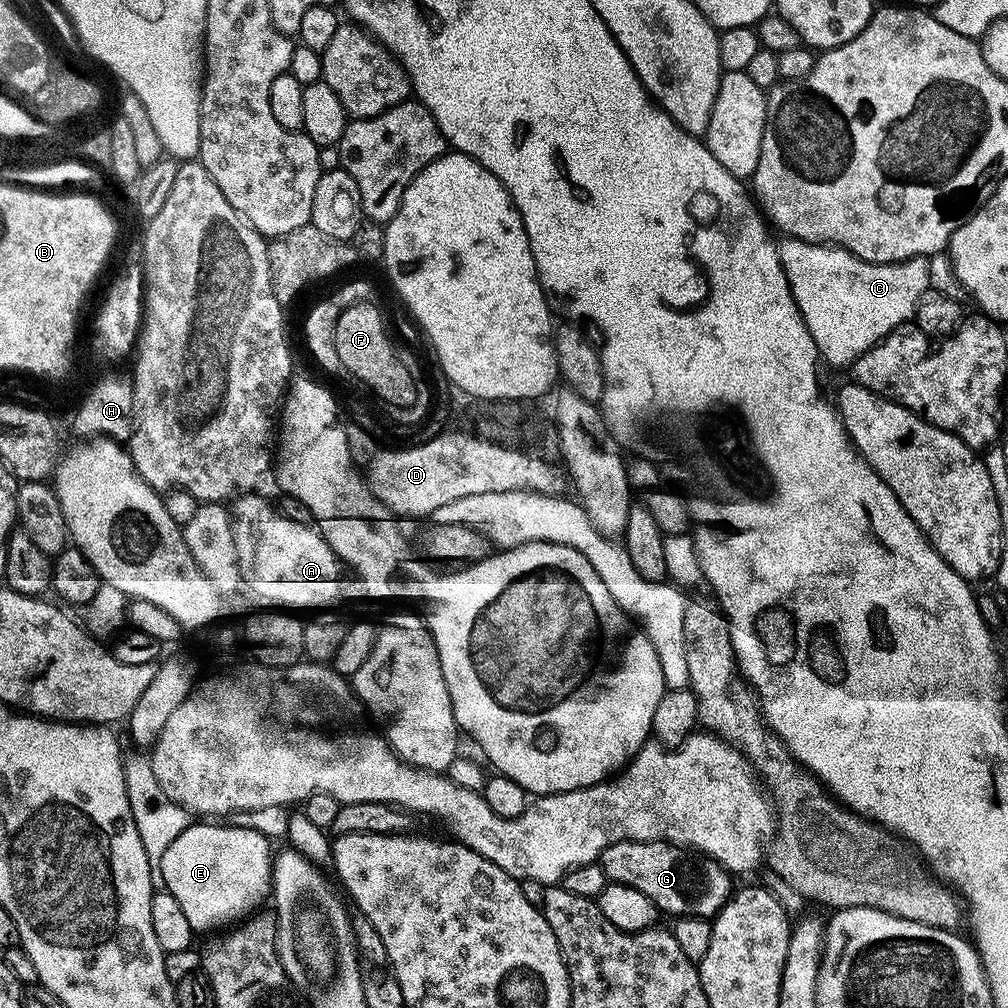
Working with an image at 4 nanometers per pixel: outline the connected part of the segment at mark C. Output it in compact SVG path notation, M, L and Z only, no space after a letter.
M784 238L779 241L778 247L784 273L794 294L794 302L816 342L823 363L833 364L836 368L847 369L863 352L887 338L898 325L909 323L916 315L918 298L922 298L930 286L930 260L926 256L915 256L901 260L898 264L871 264L869 260L858 258L845 248L827 244L807 244L804 240Z

